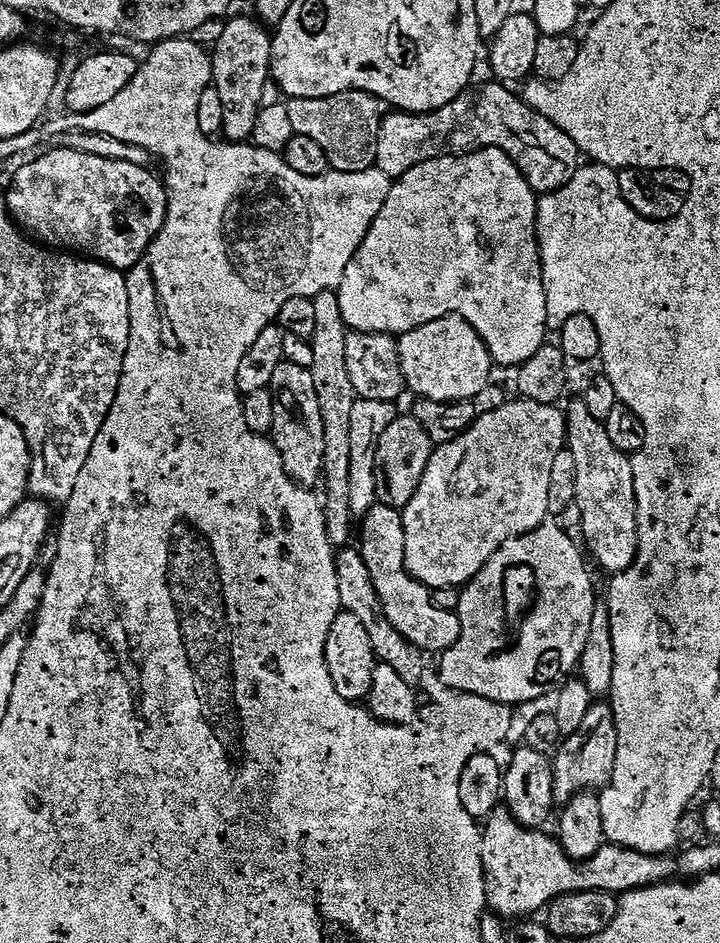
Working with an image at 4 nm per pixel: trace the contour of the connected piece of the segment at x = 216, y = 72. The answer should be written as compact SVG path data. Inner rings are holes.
M231 20L227 21L229 24L216 44L216 53L213 51L210 56L212 84L224 115L224 132L228 135L225 137L232 142L248 142L253 139L255 122L260 114L256 109L260 84L270 84L270 78L264 72L272 71L272 36L267 27L252 25L248 20Z

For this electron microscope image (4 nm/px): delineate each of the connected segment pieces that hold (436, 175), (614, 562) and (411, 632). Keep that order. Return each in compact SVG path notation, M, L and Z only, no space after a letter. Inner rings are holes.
M497 148L482 149L480 152L470 153L467 156L444 156L434 161L426 161L414 167L405 176L393 183L390 194L370 226L362 246L356 256L346 268L338 289L342 318L347 322L349 329L354 332L373 332L379 336L401 337L415 328L421 328L441 320L444 316L460 316L475 332L480 333L488 345L488 353L497 365L515 369L523 366L539 348L545 347L544 335L550 332L548 327L548 307L544 293L544 275L540 269L540 244L536 241L536 205L537 193L526 182L526 178L516 168L516 164L502 150Z
M587 408L567 409L566 423L568 426L568 439L566 441L567 455L572 455L572 468L576 471L576 495L575 507L584 504L584 510L578 514L579 523L588 520L588 531L582 534L587 547L596 555L597 560L606 571L611 574L619 574L627 571L636 561L636 549L640 543L640 527L636 521L636 495L634 494L634 470L632 461L627 455L621 453L610 440L605 425L594 414L590 414Z
M373 510L363 520L364 529L358 532L358 549L377 590L383 616L421 653L443 654L453 648L460 637L459 615L455 611L443 612L436 608L433 593L408 573L403 515L396 510Z

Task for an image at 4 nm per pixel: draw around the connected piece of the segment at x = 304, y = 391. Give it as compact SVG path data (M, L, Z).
M284 362L274 372L271 391L276 391L276 404L284 412L296 412L296 416L276 416L272 420L270 439L276 445L288 476L297 484L312 490L324 479L324 455L326 454L326 430L318 406L318 390L314 390L314 378L307 367Z

